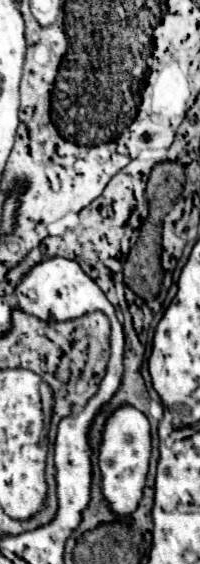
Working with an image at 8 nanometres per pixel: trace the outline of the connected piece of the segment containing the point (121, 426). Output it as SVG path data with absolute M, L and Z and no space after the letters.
M131 404L119 406L103 428L103 440L99 448L99 470L101 470L101 492L115 516L127 516L135 512L143 494L145 476L149 472L151 456L151 426L147 416Z

